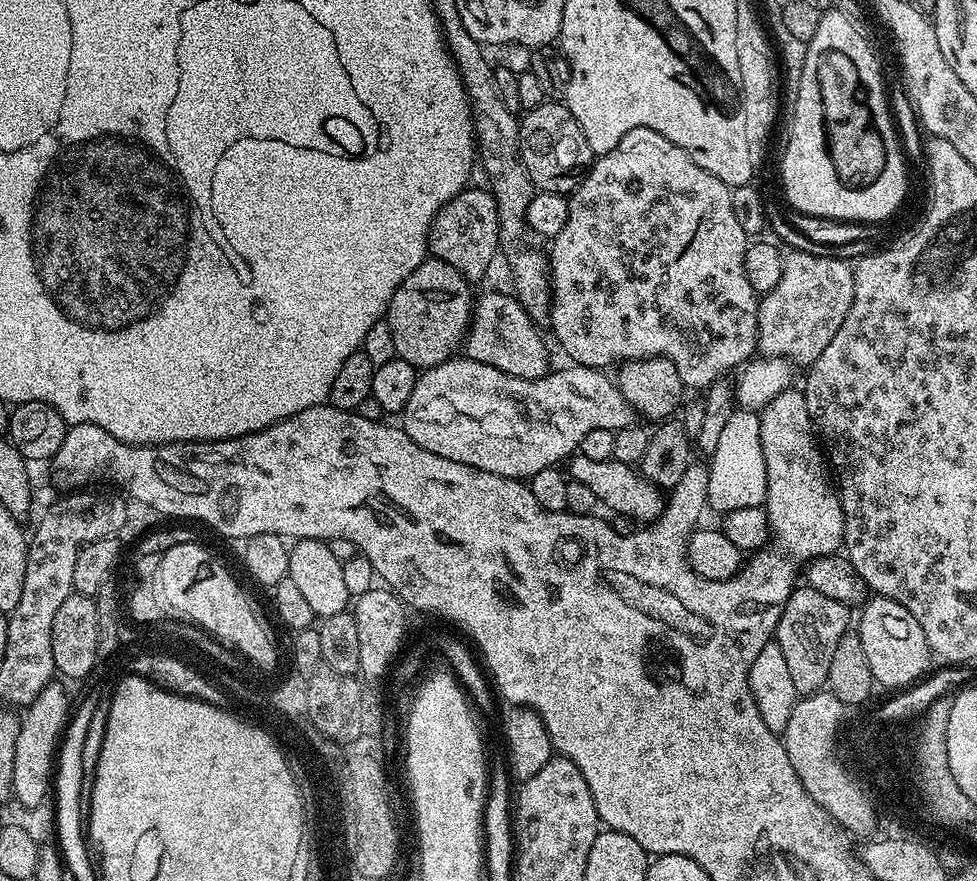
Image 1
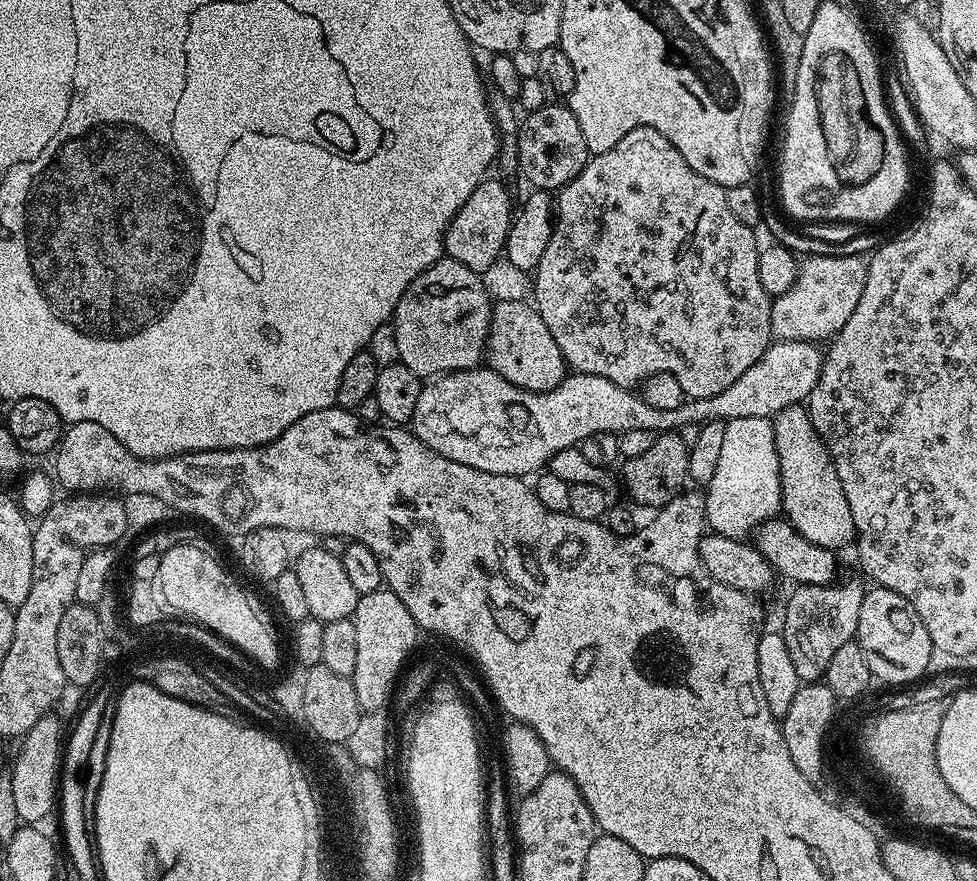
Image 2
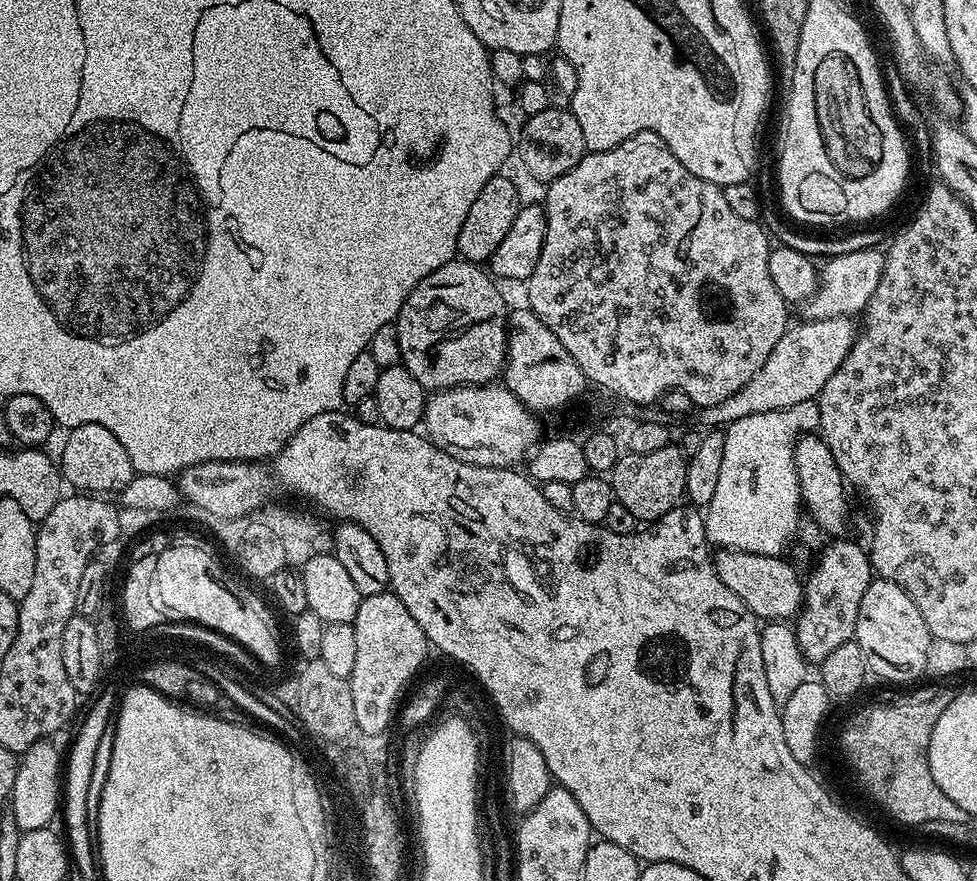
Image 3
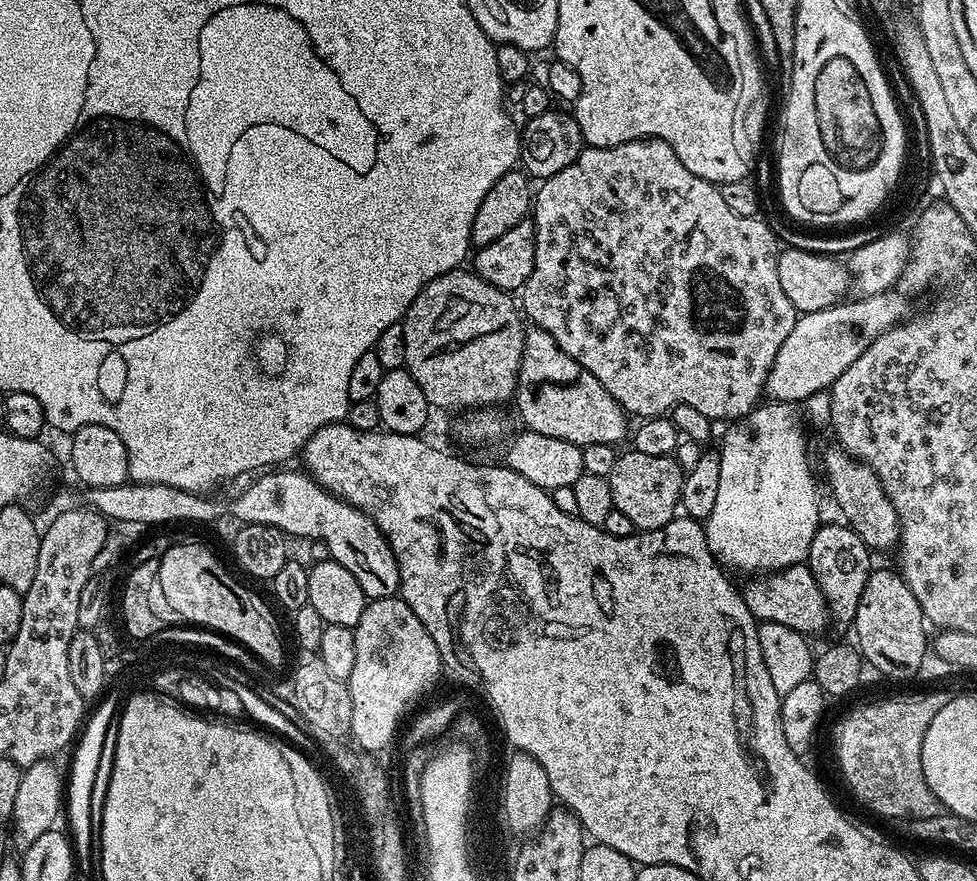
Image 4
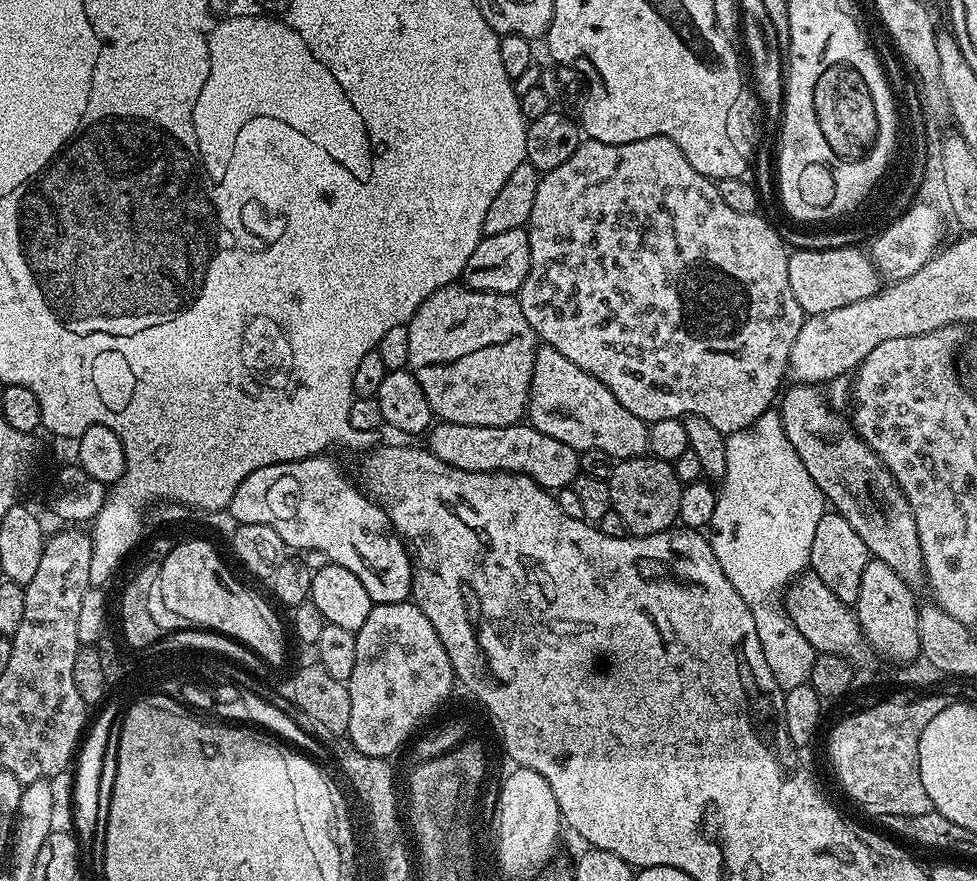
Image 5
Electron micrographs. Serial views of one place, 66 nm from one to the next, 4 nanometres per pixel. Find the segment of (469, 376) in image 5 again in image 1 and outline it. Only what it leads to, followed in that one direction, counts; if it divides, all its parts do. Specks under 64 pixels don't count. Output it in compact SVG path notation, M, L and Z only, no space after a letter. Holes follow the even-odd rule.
M425 258L422 266L394 290L394 298L390 298L390 306L386 319L390 326L390 334L394 334L394 350L397 357L410 362L418 370L433 368L444 360L455 357L461 351L464 337L468 334L468 326L472 322L472 306L474 303L473 285L454 266L435 258Z

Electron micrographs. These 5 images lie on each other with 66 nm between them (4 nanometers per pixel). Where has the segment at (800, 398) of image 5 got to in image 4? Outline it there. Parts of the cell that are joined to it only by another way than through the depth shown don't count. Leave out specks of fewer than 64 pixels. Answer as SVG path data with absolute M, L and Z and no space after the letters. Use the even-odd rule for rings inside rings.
M831 446L824 452L824 476L828 479L828 488L840 507L840 512L848 527L862 538L870 550L876 548L895 549L900 543L900 519L874 470L861 460L855 460L849 452L839 446Z

